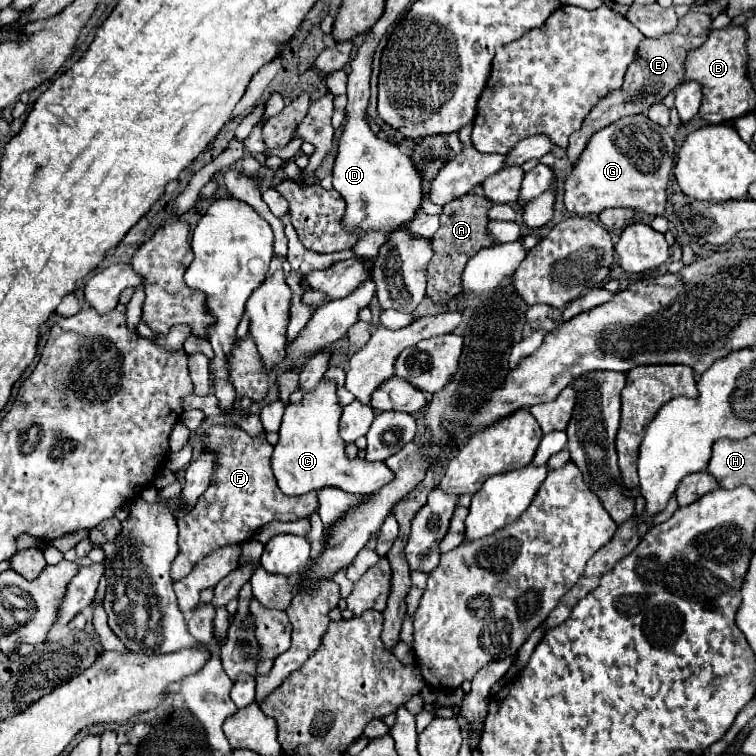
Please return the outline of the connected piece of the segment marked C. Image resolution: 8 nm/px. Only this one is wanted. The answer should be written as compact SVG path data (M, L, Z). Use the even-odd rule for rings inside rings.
M322 379L312 391L304 393L304 399L296 405L286 405L280 439L272 453L272 471L276 485L284 495L306 495L310 491L320 491L324 487L338 487L354 495L370 495L392 481L392 471L386 463L370 463L360 457L348 459L344 453L344 441L338 435L338 421L342 415L342 405L336 395L336 383L332 379Z

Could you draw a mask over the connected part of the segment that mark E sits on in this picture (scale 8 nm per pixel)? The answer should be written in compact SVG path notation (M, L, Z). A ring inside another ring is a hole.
M688 11L684 17L678 19L676 31L668 33L668 35L660 35L660 37L644 37L640 41L640 47L636 51L636 59L632 61L632 65L626 71L624 77L624 87L620 91L612 91L612 95L608 95L608 99L602 99L588 115L588 119L584 121L584 127L580 127L580 131L572 133L570 145L568 145L568 161L574 163L580 153L584 151L588 139L592 137L592 133L600 131L602 127L626 117L626 115L636 115L636 113L646 113L654 103L662 101L684 77L684 59L690 51L698 49L706 39L708 39L708 27L710 27L712 19L702 13L702 11Z

